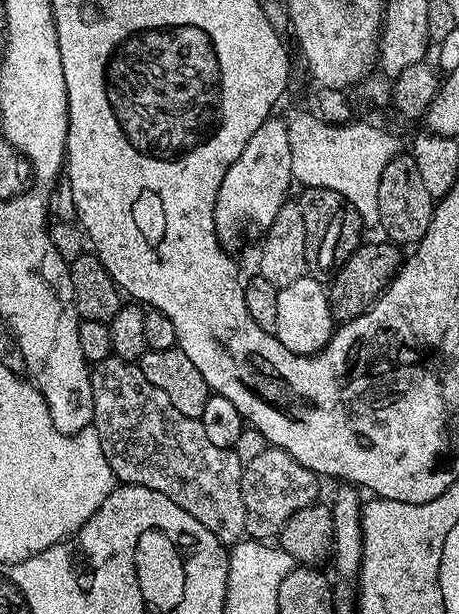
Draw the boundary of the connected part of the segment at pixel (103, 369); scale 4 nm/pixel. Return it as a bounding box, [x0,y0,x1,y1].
[90,355,250,546]

